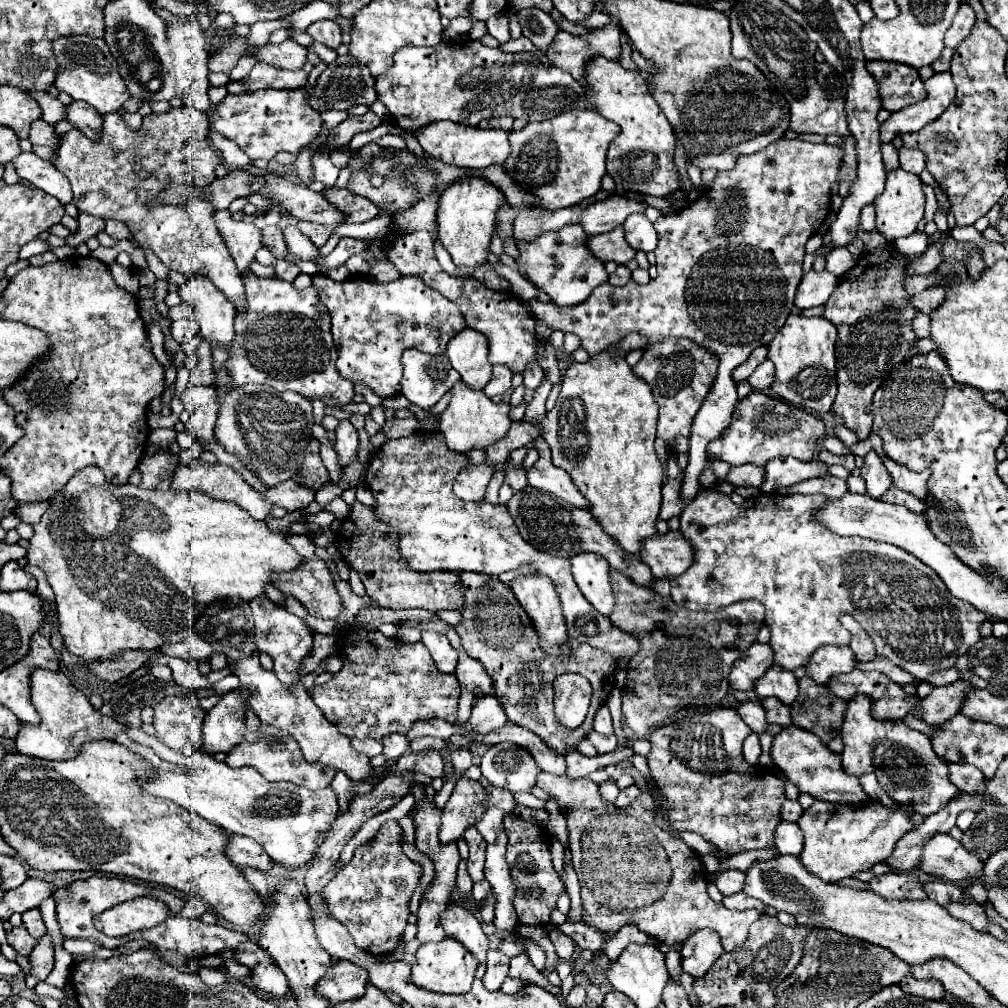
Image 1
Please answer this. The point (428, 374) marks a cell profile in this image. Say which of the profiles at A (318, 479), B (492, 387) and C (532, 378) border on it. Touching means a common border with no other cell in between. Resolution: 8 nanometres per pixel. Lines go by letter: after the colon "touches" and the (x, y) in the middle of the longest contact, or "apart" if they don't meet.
A: apart
B: apart
C: apart

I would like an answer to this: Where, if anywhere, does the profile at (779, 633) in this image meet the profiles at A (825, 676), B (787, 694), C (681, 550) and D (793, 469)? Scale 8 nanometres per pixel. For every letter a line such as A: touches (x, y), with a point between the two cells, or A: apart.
A: touches (823, 646)
B: touches (783, 667)
C: touches (694, 554)
D: touches (769, 493)

